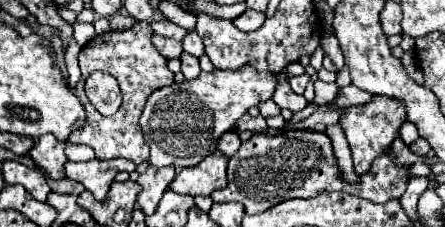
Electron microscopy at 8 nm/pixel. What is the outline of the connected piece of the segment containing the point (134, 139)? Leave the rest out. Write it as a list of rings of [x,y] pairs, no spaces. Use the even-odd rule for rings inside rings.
[[[136,22],[132,28],[128,30],[112,30],[106,34],[98,34],[94,36],[82,50],[80,50],[80,70],[82,70],[82,78],[76,86],[76,96],[82,100],[84,110],[86,110],[86,120],[84,124],[74,130],[70,134],[70,142],[72,144],[86,144],[90,148],[94,148],[96,158],[98,160],[112,160],[112,158],[128,158],[134,164],[140,164],[144,160],[148,160],[148,144],[144,140],[142,128],[140,128],[140,114],[142,108],[148,100],[148,96],[162,88],[162,86],[170,86],[174,82],[174,74],[168,70],[166,66],[166,58],[158,54],[158,50],[152,44],[152,28],[148,22]],[[94,70],[102,70],[112,74],[122,90],[122,106],[114,116],[102,116],[92,102],[88,100],[86,92],[84,92],[84,82],[86,78],[94,72]]]

